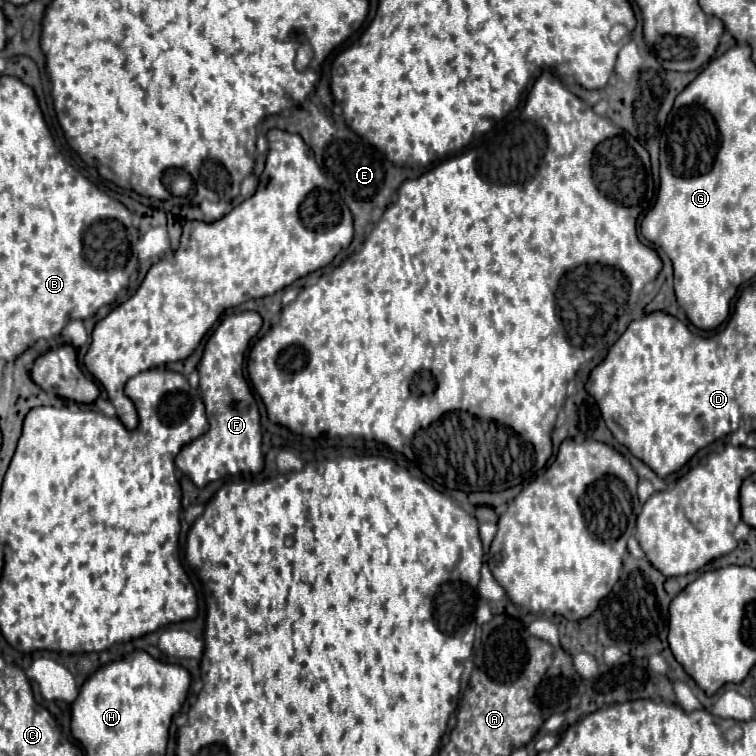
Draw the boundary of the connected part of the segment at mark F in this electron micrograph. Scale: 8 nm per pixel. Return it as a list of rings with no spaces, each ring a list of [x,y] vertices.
[[[255,311],[227,315],[209,337],[203,359],[199,363],[199,387],[203,393],[203,403],[207,409],[209,431],[185,445],[175,459],[175,465],[197,485],[205,487],[211,481],[239,475],[239,473],[259,473],[263,469],[261,453],[261,425],[259,409],[255,397],[243,377],[243,357],[249,341],[261,329],[263,319]]]

